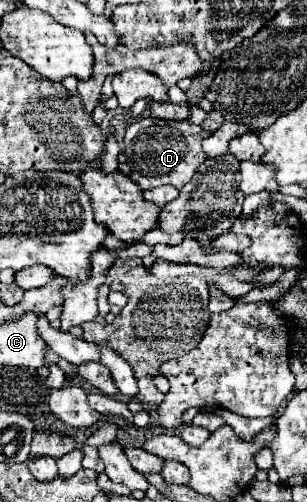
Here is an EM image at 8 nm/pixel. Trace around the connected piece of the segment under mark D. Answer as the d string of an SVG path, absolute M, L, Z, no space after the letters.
M143 118L131 124L125 130L125 156L131 166L129 178L141 186L143 190L151 190L163 184L171 184L175 188L181 188L187 184L193 174L197 172L199 164L205 160L203 150L201 150L201 140L205 132L201 126L189 124L187 120L183 122L167 122L167 120L157 120L157 118Z

